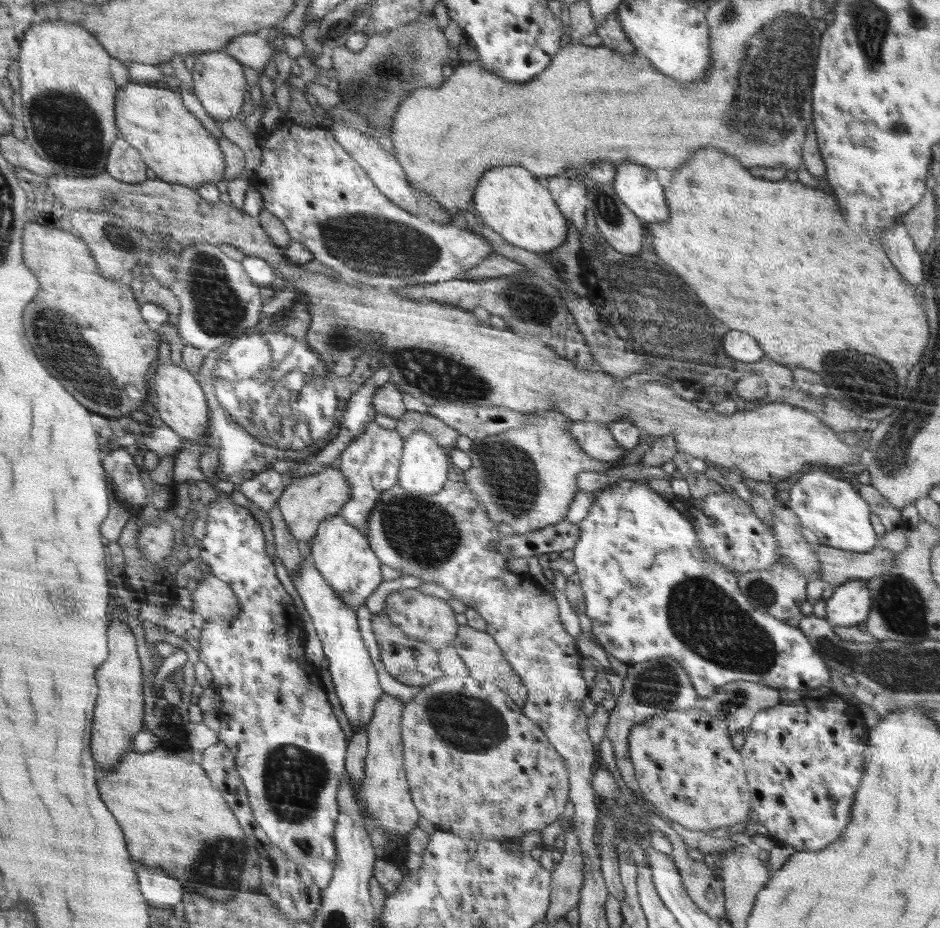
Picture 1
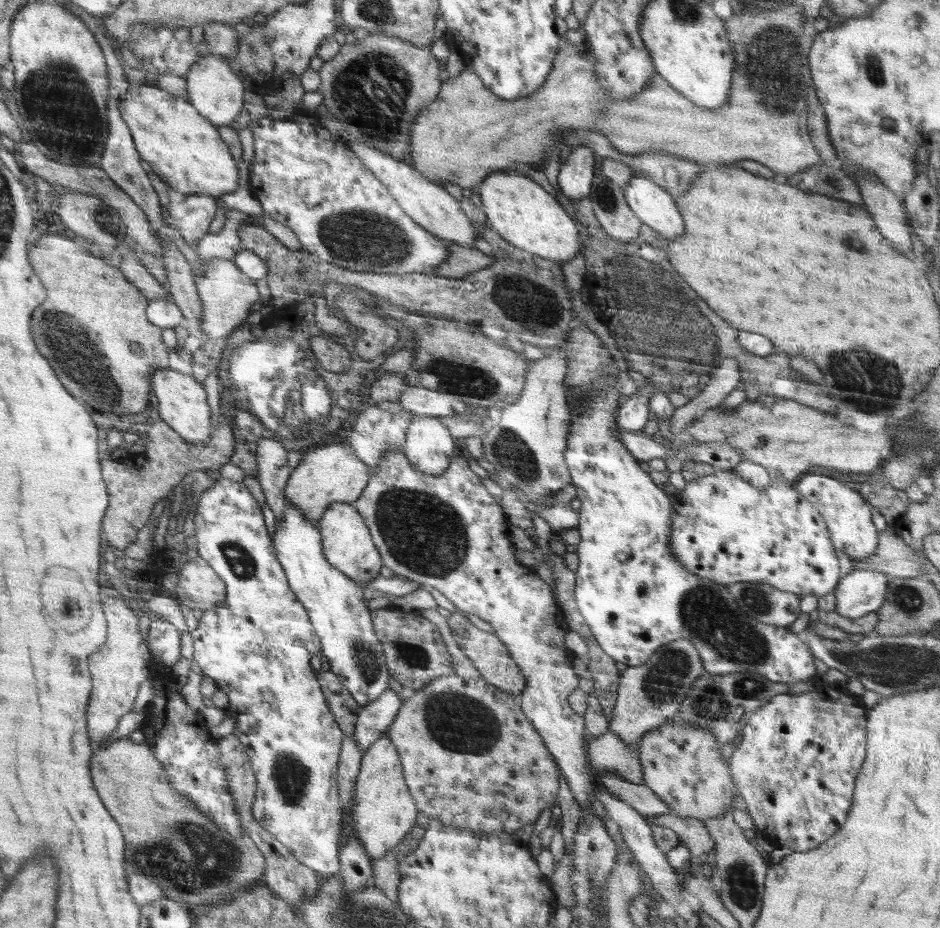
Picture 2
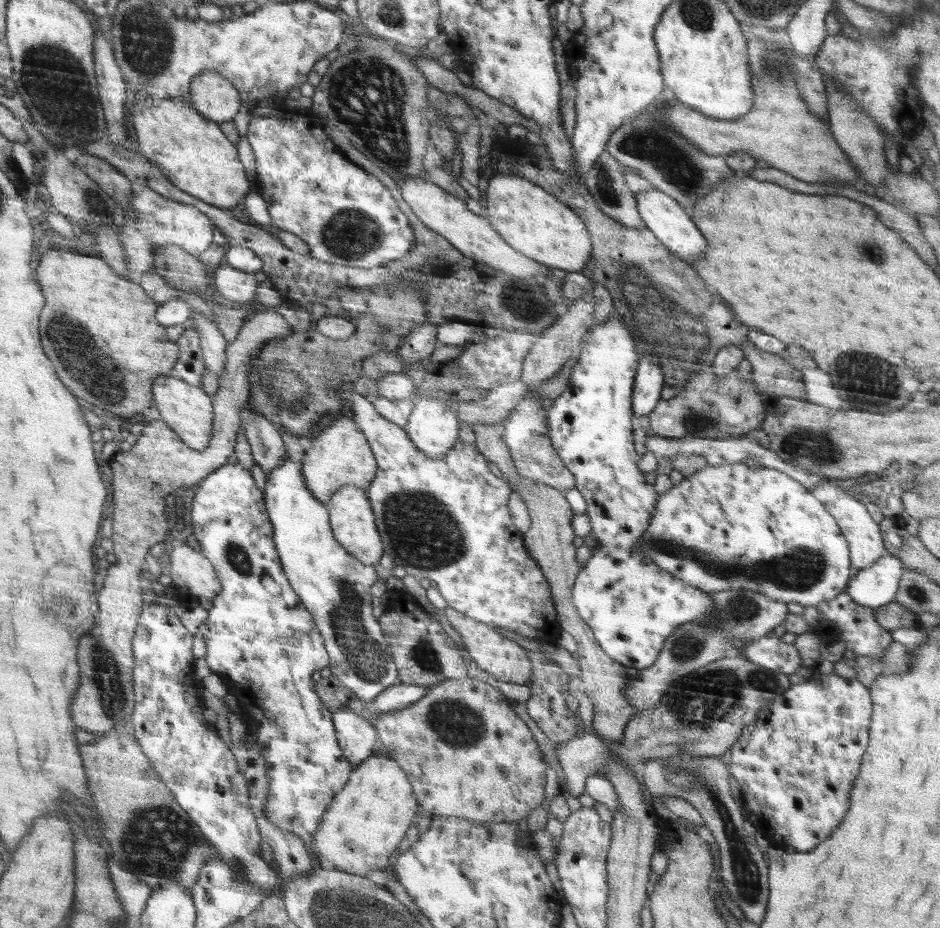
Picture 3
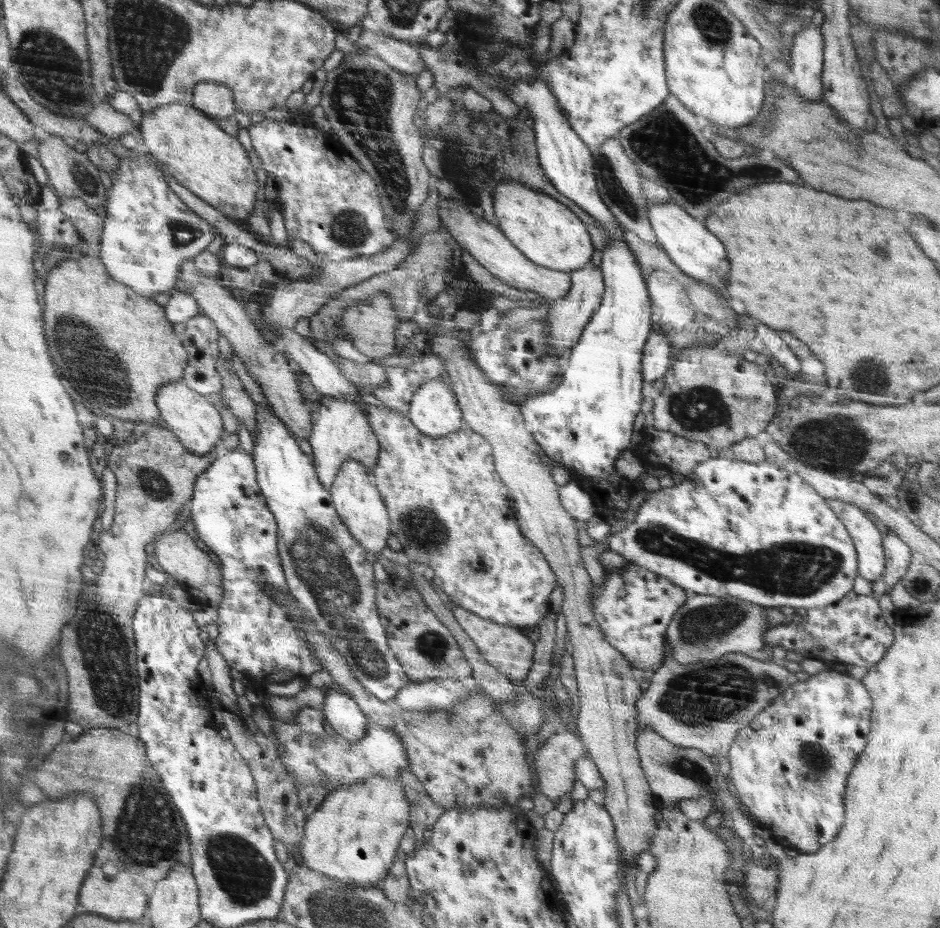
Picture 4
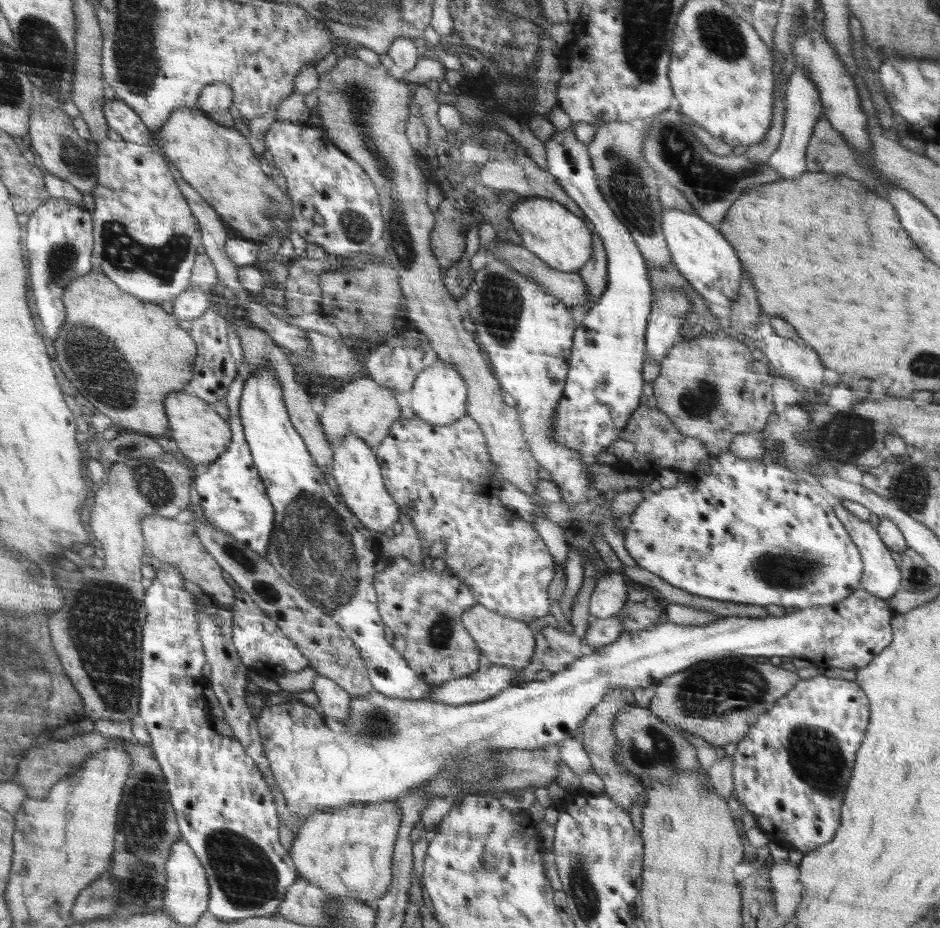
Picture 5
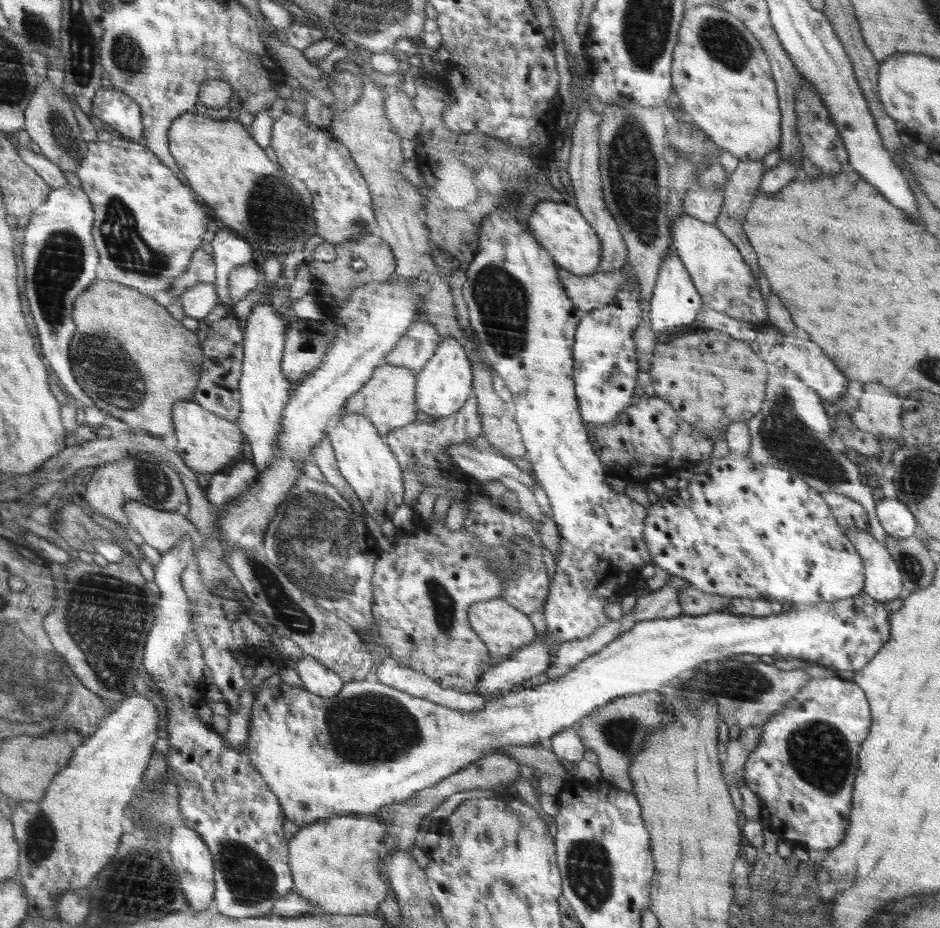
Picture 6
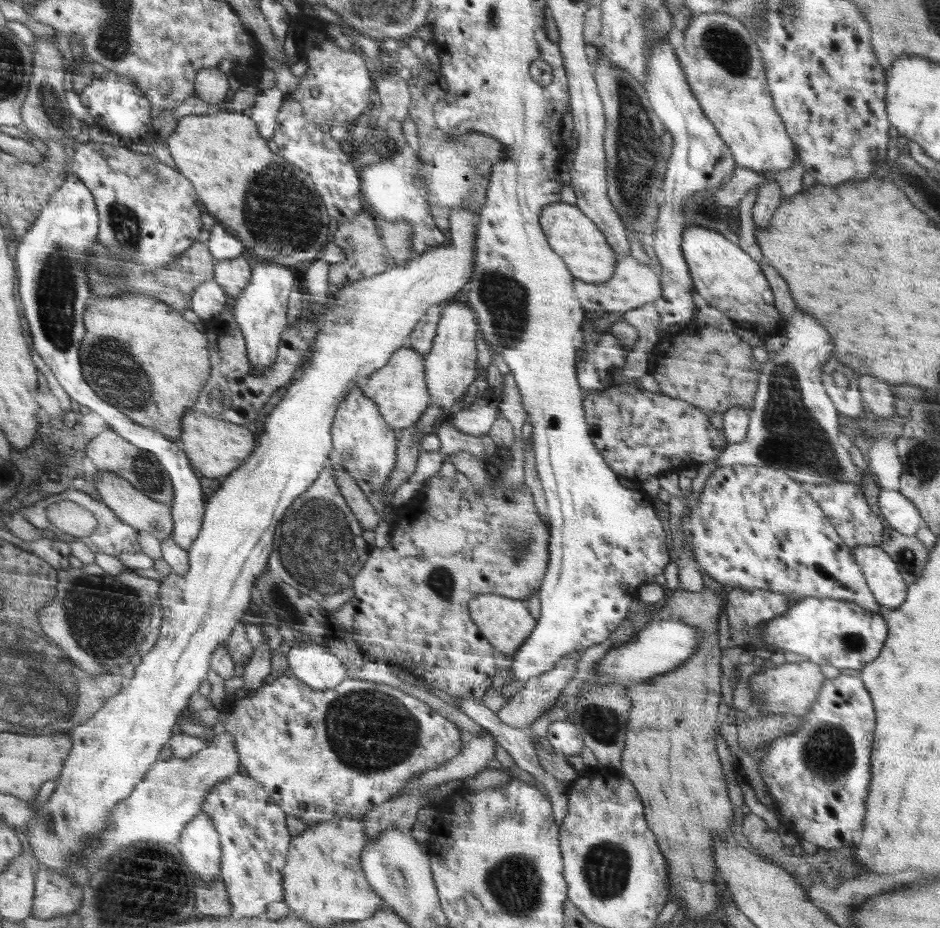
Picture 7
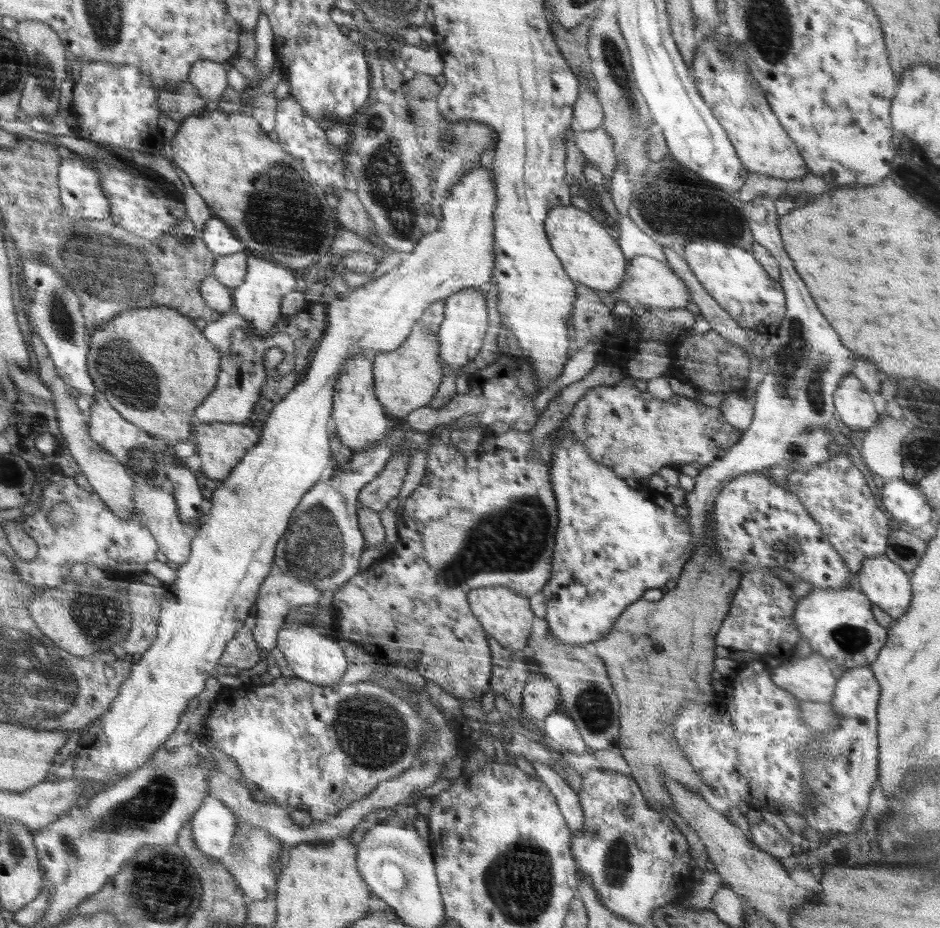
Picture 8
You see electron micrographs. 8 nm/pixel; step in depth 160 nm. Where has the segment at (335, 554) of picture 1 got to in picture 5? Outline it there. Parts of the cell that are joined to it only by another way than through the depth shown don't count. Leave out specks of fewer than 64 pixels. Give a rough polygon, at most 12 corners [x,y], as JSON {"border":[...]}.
{"border":[[348,433],[333,446],[340,500],[372,534],[398,522],[374,449]]}

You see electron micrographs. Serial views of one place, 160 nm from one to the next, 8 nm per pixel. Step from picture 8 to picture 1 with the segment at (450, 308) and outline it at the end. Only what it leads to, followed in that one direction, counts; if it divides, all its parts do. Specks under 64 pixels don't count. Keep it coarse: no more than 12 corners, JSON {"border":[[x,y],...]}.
{"border":[[434,434],[404,444],[398,482],[410,495],[436,495],[448,454]]}

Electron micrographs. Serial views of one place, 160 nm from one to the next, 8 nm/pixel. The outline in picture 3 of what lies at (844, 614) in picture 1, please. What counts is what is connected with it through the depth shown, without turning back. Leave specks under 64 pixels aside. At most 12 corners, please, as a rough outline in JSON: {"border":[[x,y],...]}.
{"border":[[887,552],[859,569],[848,594],[877,609],[892,602],[902,561]]}

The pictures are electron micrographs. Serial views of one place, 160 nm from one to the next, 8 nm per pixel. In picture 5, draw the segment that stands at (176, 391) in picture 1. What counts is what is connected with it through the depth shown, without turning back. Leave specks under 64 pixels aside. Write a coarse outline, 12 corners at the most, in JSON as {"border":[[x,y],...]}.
{"border":[[184,390],[164,401],[170,434],[192,465],[228,450],[231,426]]}

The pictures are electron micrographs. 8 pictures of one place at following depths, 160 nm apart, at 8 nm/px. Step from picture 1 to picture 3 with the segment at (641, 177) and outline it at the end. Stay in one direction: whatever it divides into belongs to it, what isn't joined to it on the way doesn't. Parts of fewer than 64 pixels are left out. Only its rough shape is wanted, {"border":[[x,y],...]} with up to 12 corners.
{"border":[[637,193],[638,211],[669,251],[693,266],[706,240],[671,195]]}

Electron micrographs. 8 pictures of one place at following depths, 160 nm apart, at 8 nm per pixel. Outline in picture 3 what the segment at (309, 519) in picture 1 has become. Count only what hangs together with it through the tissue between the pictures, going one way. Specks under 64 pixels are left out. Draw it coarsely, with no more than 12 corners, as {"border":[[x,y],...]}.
{"border":[[329,417],[302,473],[328,503],[344,486],[368,488],[378,462],[355,420]]}

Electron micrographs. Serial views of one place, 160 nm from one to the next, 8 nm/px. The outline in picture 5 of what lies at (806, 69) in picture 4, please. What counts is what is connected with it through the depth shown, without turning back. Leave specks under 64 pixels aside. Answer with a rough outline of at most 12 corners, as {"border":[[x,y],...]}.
{"border":[[796,69],[785,87],[785,123],[767,163],[807,175],[806,148],[823,116],[819,90]]}

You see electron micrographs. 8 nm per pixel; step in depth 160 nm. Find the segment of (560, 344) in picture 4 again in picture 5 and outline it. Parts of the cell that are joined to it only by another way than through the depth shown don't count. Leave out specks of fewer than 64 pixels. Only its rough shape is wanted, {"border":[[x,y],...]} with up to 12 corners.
{"border":[[598,230],[592,232],[594,254],[577,271],[590,289],[590,306],[600,300],[609,280],[608,254]]}

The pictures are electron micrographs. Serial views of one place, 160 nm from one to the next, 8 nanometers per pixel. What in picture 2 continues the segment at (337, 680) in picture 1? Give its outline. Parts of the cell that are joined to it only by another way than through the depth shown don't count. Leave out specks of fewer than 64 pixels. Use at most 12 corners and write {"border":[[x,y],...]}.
{"border":[[285,504],[274,548],[309,610],[330,671],[361,706],[389,688],[362,602],[422,584],[354,582],[324,553],[318,521]]}

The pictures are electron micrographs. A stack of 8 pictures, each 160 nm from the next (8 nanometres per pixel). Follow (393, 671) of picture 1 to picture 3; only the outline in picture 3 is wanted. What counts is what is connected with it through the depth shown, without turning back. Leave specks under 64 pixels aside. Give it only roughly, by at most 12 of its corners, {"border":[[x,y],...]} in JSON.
{"border":[[405,590],[380,617],[400,682],[468,676],[440,622]]}

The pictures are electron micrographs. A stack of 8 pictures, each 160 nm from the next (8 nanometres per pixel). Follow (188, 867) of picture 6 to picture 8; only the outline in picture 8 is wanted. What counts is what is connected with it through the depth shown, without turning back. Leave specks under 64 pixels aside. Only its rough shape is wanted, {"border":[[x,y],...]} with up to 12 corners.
{"border":[[207,796],[191,818],[196,847],[221,861],[235,847],[236,815]]}

